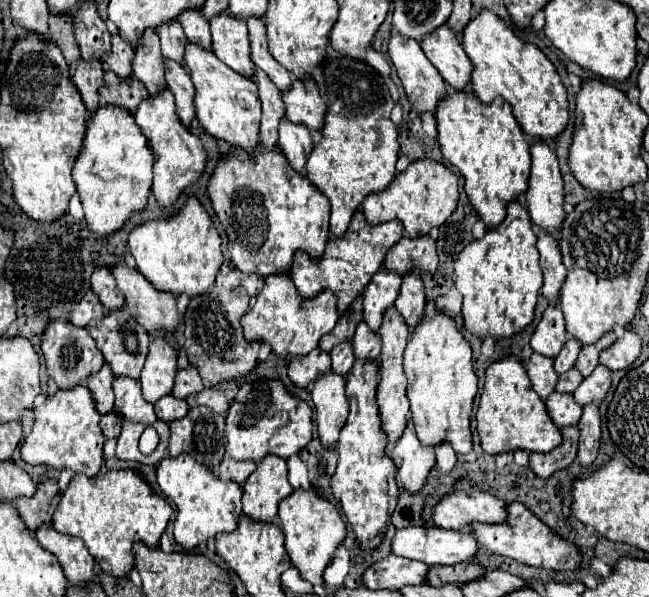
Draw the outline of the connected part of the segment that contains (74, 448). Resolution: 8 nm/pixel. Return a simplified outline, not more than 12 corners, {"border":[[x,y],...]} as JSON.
{"border":[[86,385],[36,407],[30,465],[96,477],[100,413]]}

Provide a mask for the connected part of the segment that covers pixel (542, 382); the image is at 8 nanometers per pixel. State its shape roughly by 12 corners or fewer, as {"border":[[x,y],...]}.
{"border":[[532,353],[526,371],[546,399],[558,381],[552,359]]}

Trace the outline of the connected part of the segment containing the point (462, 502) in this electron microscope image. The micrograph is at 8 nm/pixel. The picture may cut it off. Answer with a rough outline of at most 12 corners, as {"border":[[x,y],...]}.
{"border":[[484,491],[444,495],[436,527],[502,523],[506,505]]}

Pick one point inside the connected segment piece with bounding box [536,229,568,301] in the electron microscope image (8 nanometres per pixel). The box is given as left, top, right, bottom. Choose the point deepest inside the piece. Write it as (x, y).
(554, 271)

